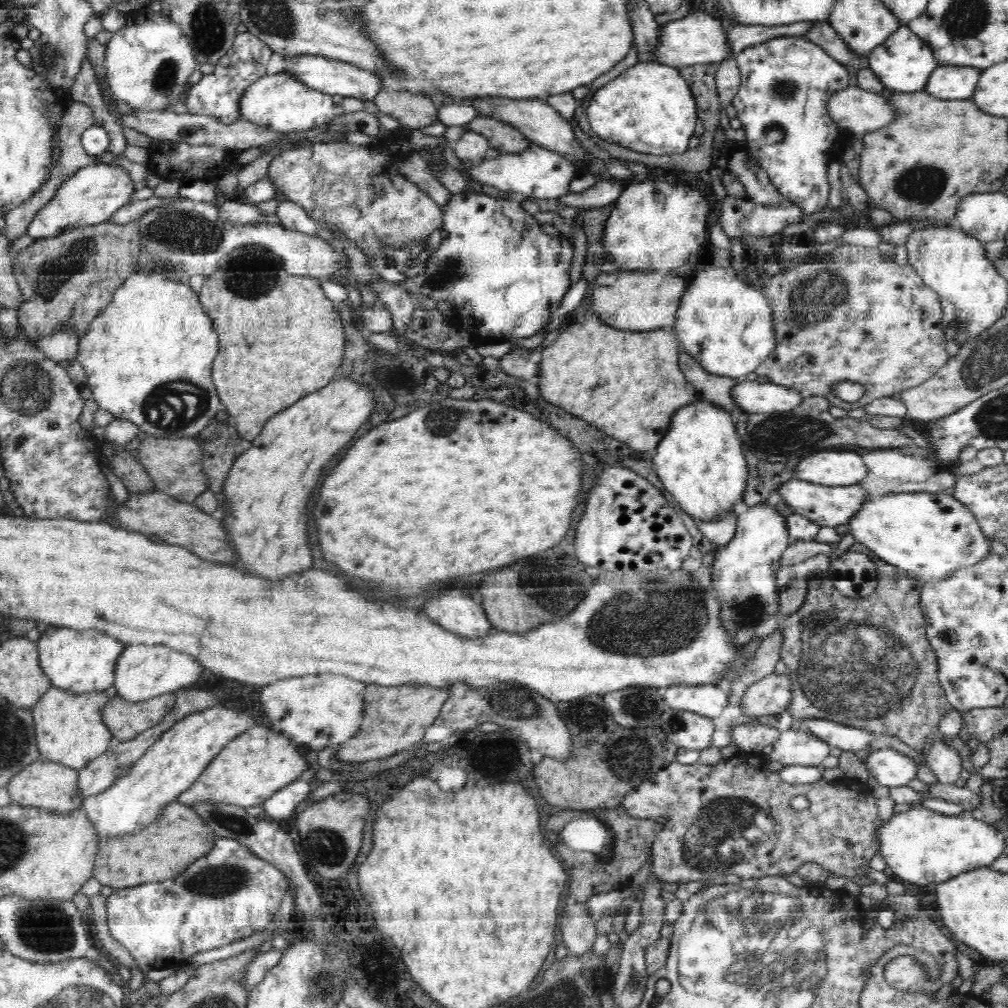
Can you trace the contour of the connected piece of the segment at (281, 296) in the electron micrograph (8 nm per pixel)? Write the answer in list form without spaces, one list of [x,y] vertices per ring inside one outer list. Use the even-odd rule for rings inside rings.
[[[259,244],[236,248],[223,257],[215,272],[199,291],[203,309],[220,336],[220,352],[212,364],[211,375],[223,409],[231,416],[239,437],[252,442],[274,414],[286,410],[292,402],[304,398],[304,394],[328,386],[342,364],[345,351],[343,323],[318,279],[288,275],[281,258]],[[276,268],[282,272],[278,282],[272,282]]]

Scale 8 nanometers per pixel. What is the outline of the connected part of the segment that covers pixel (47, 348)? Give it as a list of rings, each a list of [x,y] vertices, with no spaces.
[[[66,326],[64,330],[58,330],[50,336],[46,335],[36,341],[36,346],[44,353],[46,358],[60,362],[68,362],[72,359],[79,345],[79,336]]]

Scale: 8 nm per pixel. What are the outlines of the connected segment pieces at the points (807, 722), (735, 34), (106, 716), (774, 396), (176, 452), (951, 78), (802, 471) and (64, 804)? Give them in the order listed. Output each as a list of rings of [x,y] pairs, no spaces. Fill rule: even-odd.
[[[807,718],[798,722],[798,726],[808,733],[821,738],[831,747],[840,748],[846,752],[861,754],[875,739],[874,732],[844,726],[836,722]]]
[[[802,20],[784,24],[784,26],[760,26],[750,25],[730,25],[727,28],[727,38],[730,40],[731,52],[734,55],[749,46],[764,42],[776,37],[802,36],[811,29],[812,20]]]
[[[176,693],[157,695],[144,702],[128,702],[117,695],[103,710],[103,722],[118,742],[130,742],[144,730],[156,726],[175,705]]]
[[[740,381],[731,390],[731,397],[734,399],[736,406],[739,406],[741,412],[752,414],[764,414],[766,412],[784,412],[796,408],[801,400],[804,399],[799,391],[787,386],[780,386],[772,381],[758,383],[757,381]]]
[[[146,435],[137,450],[136,459],[152,478],[154,490],[165,492],[180,502],[190,504],[193,504],[202,492],[209,490],[208,481],[201,472],[200,441],[194,437],[154,438]]]
[[[938,65],[928,79],[924,91],[948,100],[972,99],[982,68],[976,66]]]
[[[826,450],[804,458],[796,476],[800,480],[824,486],[850,486],[861,483],[868,469],[863,458],[855,450],[838,451]]]
[[[38,759],[36,763],[29,764],[25,770],[12,776],[7,789],[11,802],[20,806],[36,806],[44,810],[59,811],[59,814],[68,814],[83,806],[82,795],[78,791],[78,771],[62,763]]]

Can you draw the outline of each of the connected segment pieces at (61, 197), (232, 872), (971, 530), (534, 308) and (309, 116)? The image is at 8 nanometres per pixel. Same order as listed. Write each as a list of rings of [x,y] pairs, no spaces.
[[[89,165],[78,169],[56,191],[54,198],[34,216],[27,228],[34,240],[58,236],[67,230],[109,221],[120,208],[131,203],[135,180],[122,166]]]
[[[217,837],[212,850],[202,858],[194,859],[176,878],[114,889],[106,898],[107,924],[112,936],[128,950],[144,973],[179,968],[197,952],[220,948],[270,925],[288,886],[289,878],[280,869],[258,858],[247,846],[231,838]]]
[[[918,490],[901,493],[885,492],[867,499],[868,506],[864,506],[860,514],[852,516],[852,522],[847,522],[847,534],[852,534],[855,542],[863,544],[880,560],[897,566],[910,578],[924,583],[938,582],[944,580],[950,573],[954,573],[956,569],[975,565],[988,557],[986,556],[990,552],[988,540],[984,538],[977,520],[974,520],[974,513],[953,495],[948,495],[944,491],[932,493]]]
[[[456,193],[450,197],[448,204],[443,206],[444,219],[443,227],[448,236],[445,239],[442,238],[440,245],[432,252],[429,252],[427,265],[418,276],[408,279],[404,283],[405,290],[413,296],[423,296],[424,298],[431,298],[436,302],[440,300],[448,300],[452,306],[454,306],[453,315],[458,316],[458,320],[462,322],[461,326],[464,328],[472,328],[472,335],[485,340],[498,340],[499,342],[511,342],[516,340],[516,338],[526,338],[534,336],[536,332],[543,330],[550,320],[552,320],[552,314],[558,310],[562,298],[571,288],[570,274],[571,272],[560,272],[562,266],[568,262],[568,252],[562,250],[562,244],[564,244],[564,239],[561,236],[552,238],[548,236],[547,233],[542,232],[538,222],[534,220],[533,216],[528,216],[522,206],[518,204],[518,200],[513,202],[513,200],[500,200],[500,198],[490,197],[484,193]]]
[[[281,71],[271,75],[264,74],[260,80],[252,82],[244,91],[239,107],[239,118],[243,121],[271,128],[274,132],[296,133],[319,127],[340,114],[364,110],[364,101],[356,97],[324,94],[323,91],[312,90],[294,74]]]

